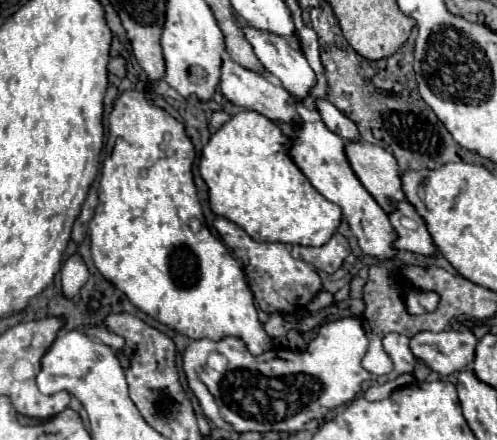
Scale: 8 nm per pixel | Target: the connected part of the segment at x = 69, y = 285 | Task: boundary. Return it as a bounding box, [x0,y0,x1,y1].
[62,256,88,298]

